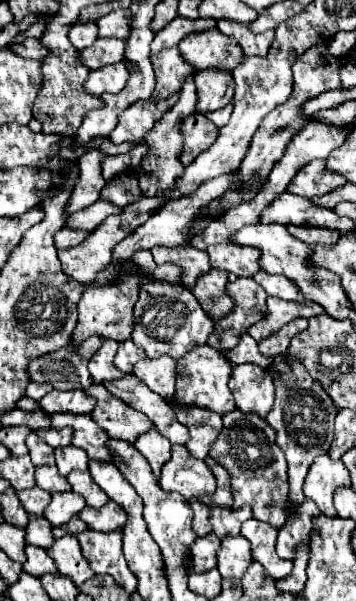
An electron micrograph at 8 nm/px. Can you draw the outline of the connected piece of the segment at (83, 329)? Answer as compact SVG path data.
M170 262L156 266L156 270L152 274L142 274L138 268L132 268L128 272L128 270L124 270L124 266L120 266L118 278L114 278L114 282L108 282L106 286L88 286L78 302L78 324L72 334L72 350L78 350L78 346L94 334L112 338L116 342L128 340L134 330L134 312L132 310L134 310L134 302L138 300L138 290L142 288L142 282L152 282L152 280L182 284L182 270L180 270L180 266L170 264Z

